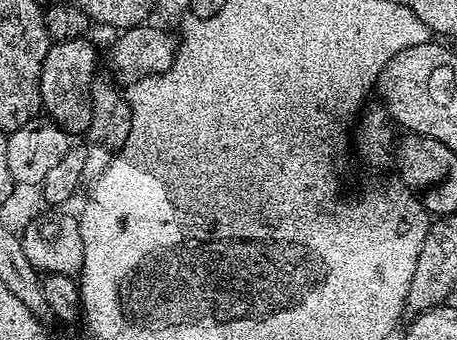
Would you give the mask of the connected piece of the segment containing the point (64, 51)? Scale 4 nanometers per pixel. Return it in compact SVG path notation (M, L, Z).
M87 37L52 42L40 73L40 105L43 113L57 122L69 136L87 135L92 111L92 73L96 70L96 50Z

